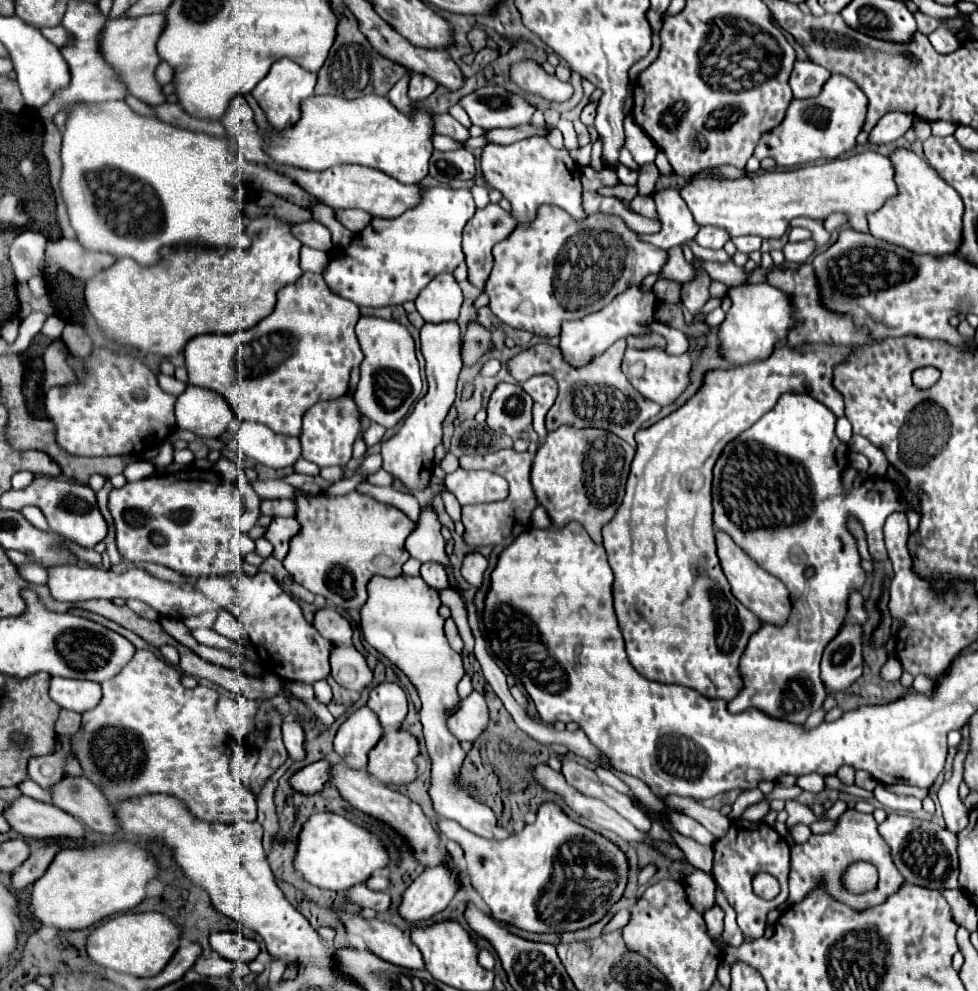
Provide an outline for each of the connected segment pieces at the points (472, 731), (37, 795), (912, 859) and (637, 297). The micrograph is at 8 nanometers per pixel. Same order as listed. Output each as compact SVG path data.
M473 691L461 705L461 709L447 719L449 731L459 741L475 741L481 733L483 725L487 725L487 705L483 695Z
M25 779L25 781L19 785L19 789L21 789L23 795L27 795L27 797L31 797L31 799L35 799L35 801L51 803L51 795L49 795L49 791L43 789L43 787L39 787L39 785L33 783L31 779Z
M889 813L879 825L879 833L891 847L891 855L907 883L933 887L933 889L957 889L959 887L959 859L957 859L957 835L947 827L939 827L933 821L915 819L909 815Z
M633 285L621 295L617 295L617 299L613 299L601 311L591 313L581 321L565 321L559 337L559 349L563 353L565 363L569 363L571 367L585 367L597 355L605 353L605 349L609 349L611 343L615 343L617 339L647 333L647 329L643 329L643 323L651 323L655 319L655 307L657 307L655 295L651 291L643 293L639 291L639 285Z

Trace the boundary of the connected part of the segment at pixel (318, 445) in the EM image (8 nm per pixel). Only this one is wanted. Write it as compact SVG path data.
M353 369L349 391L345 395L329 401L319 401L305 413L299 441L301 441L301 453L307 461L317 463L319 467L329 467L329 465L345 467L347 461L351 459L351 449L355 439L359 439L361 435L361 419L363 419L361 411L357 411L357 403L353 403L353 391L357 389L359 378L360 369Z

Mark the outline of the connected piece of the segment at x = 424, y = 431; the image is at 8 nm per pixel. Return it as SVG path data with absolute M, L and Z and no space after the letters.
M457 321L425 323L421 327L421 353L425 357L425 373L429 381L427 395L417 401L411 415L403 421L399 433L381 443L383 469L401 479L409 489L423 489L429 483L433 467L433 449L441 443L441 423L457 397L457 377L461 371L461 329Z

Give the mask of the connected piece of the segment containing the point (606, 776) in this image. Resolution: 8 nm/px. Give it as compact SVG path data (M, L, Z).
M595 767L595 771L597 771L597 777L599 777L603 783L607 783L607 785L611 785L611 787L617 787L617 791L621 791L621 793L625 793L625 795L631 797L631 789L629 789L621 779L617 779L611 771L607 771L607 769L603 769L603 767Z

